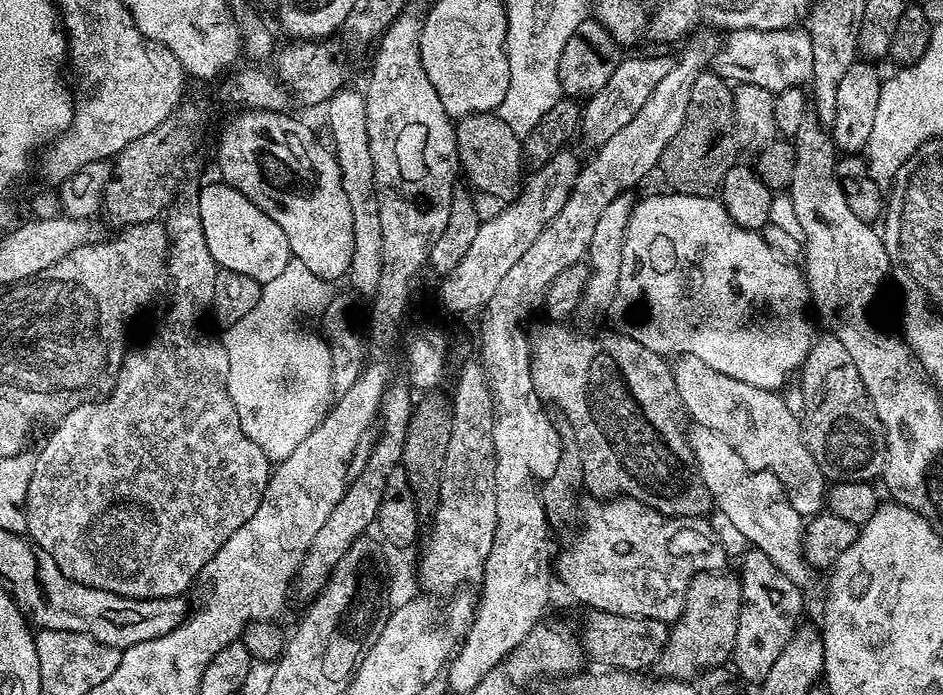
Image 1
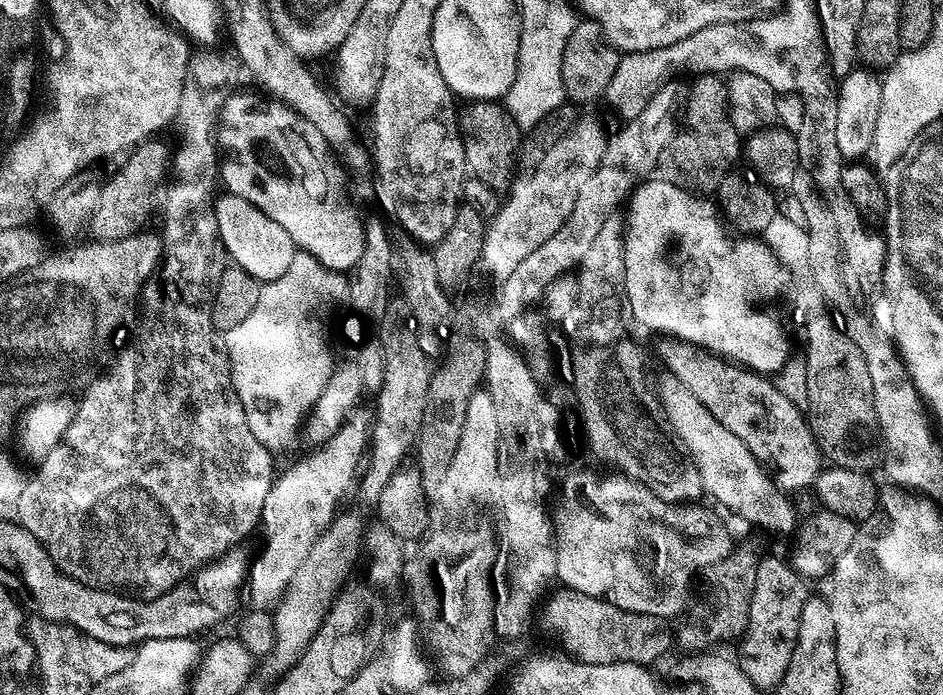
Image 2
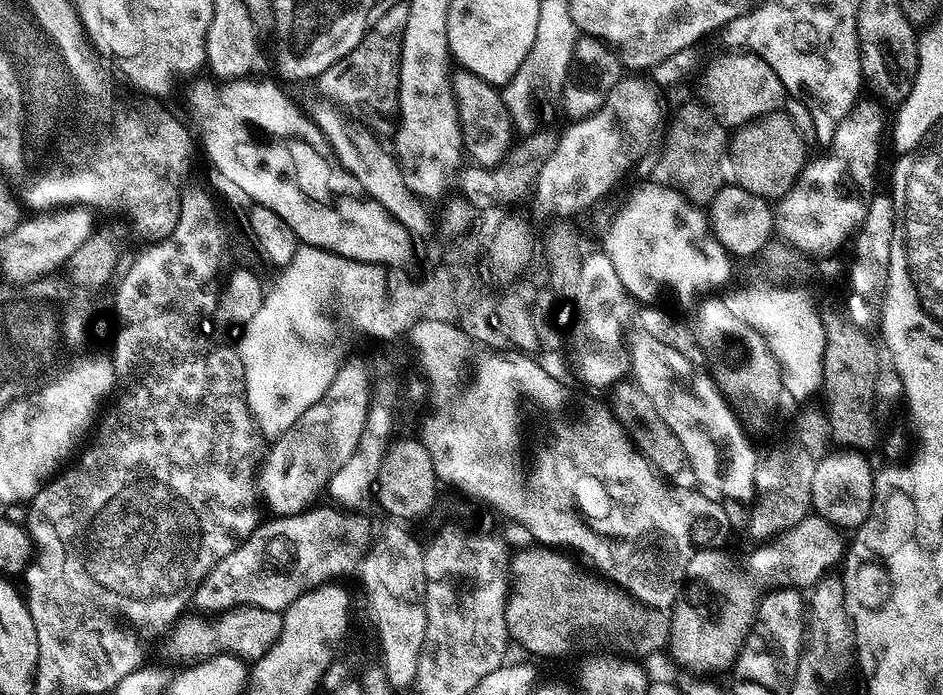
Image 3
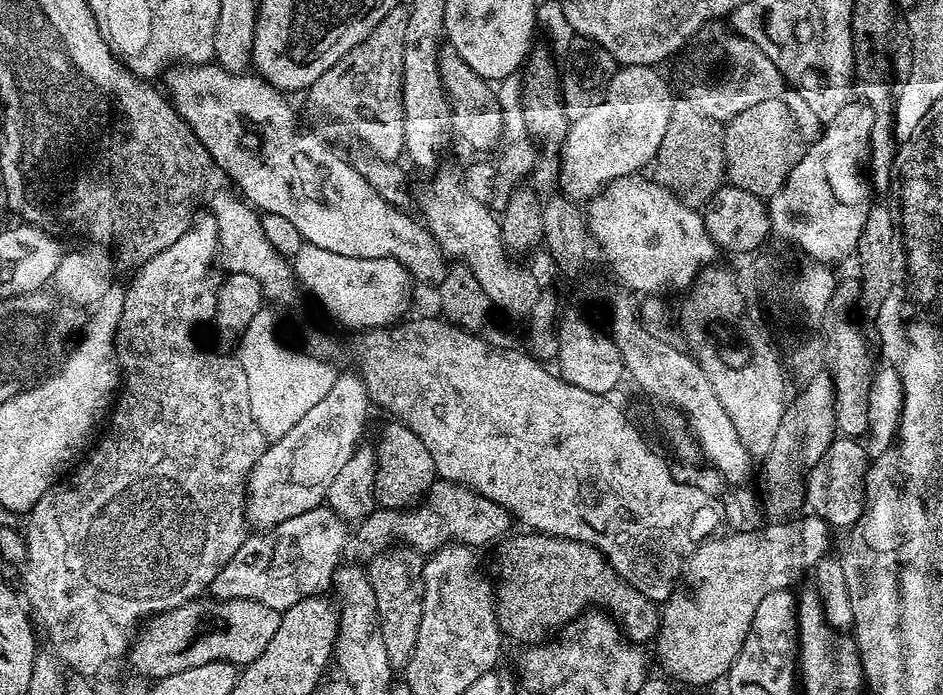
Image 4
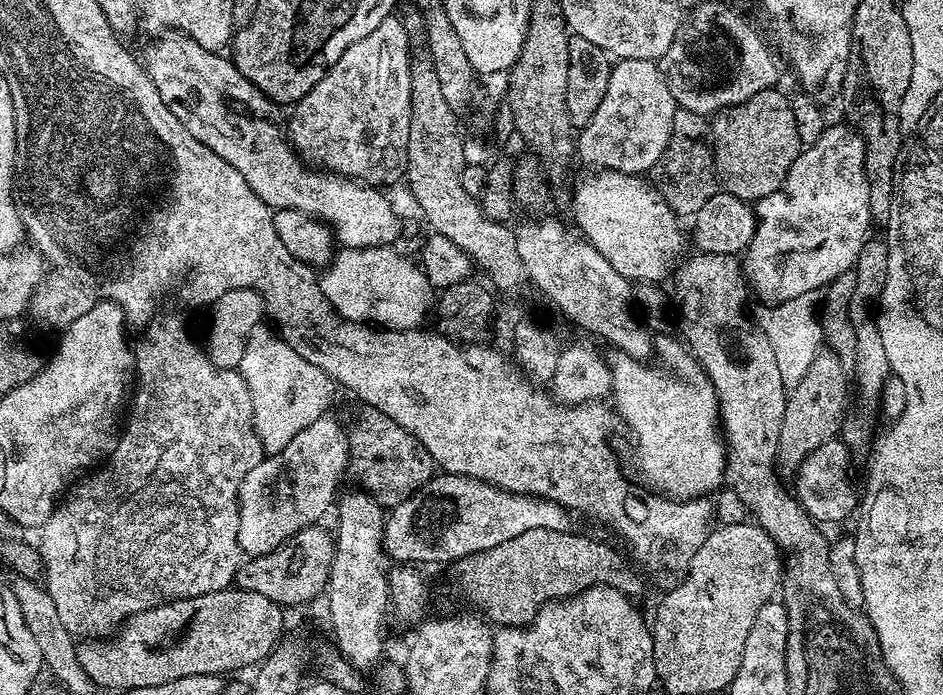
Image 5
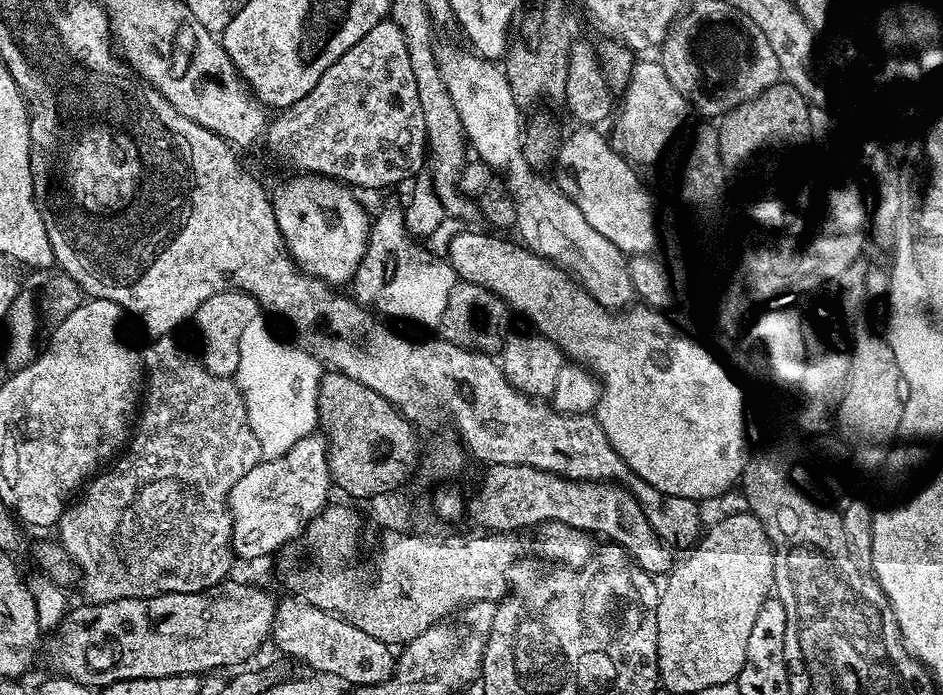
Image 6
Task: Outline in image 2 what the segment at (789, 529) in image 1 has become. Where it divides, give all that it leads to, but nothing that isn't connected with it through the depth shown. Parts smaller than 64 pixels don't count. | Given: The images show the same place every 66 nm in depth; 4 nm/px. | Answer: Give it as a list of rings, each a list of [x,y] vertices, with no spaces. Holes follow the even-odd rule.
[[[672,378],[666,379],[664,389],[660,392],[660,400],[664,403],[664,412],[670,423],[676,427],[676,436],[692,451],[691,463],[695,464],[702,478],[705,493],[713,496],[724,508],[737,512],[744,520],[752,524],[773,524],[776,528],[784,528],[788,524],[788,500],[783,491],[763,472],[761,461],[737,438],[730,434],[726,426],[722,426],[714,418],[714,414],[693,399],[687,390],[678,393],[678,384]]]

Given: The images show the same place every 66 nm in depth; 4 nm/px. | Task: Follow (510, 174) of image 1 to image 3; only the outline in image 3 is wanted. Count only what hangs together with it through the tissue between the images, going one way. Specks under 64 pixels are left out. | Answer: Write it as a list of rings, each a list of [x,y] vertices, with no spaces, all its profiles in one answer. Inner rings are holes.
[[[466,72],[455,73],[451,81],[465,155],[480,167],[496,167],[514,142],[512,118],[501,93],[486,81]]]

